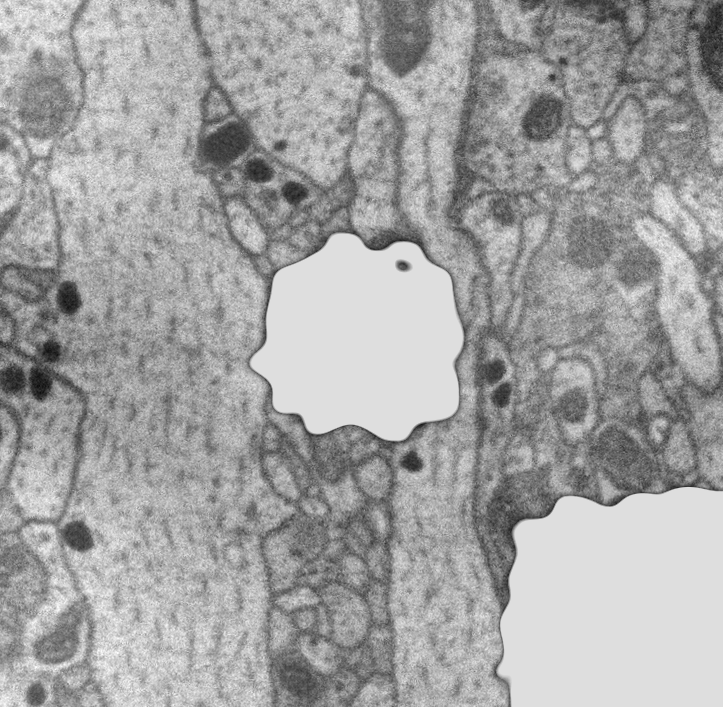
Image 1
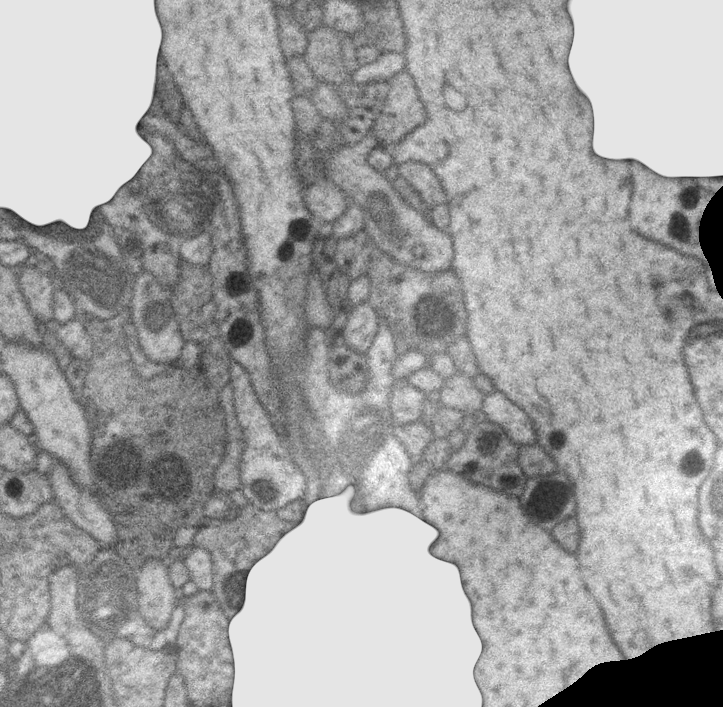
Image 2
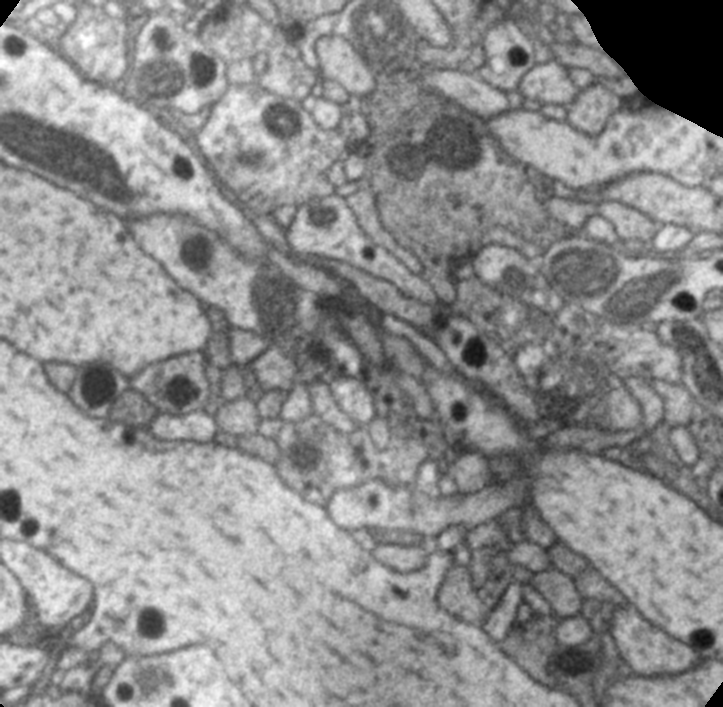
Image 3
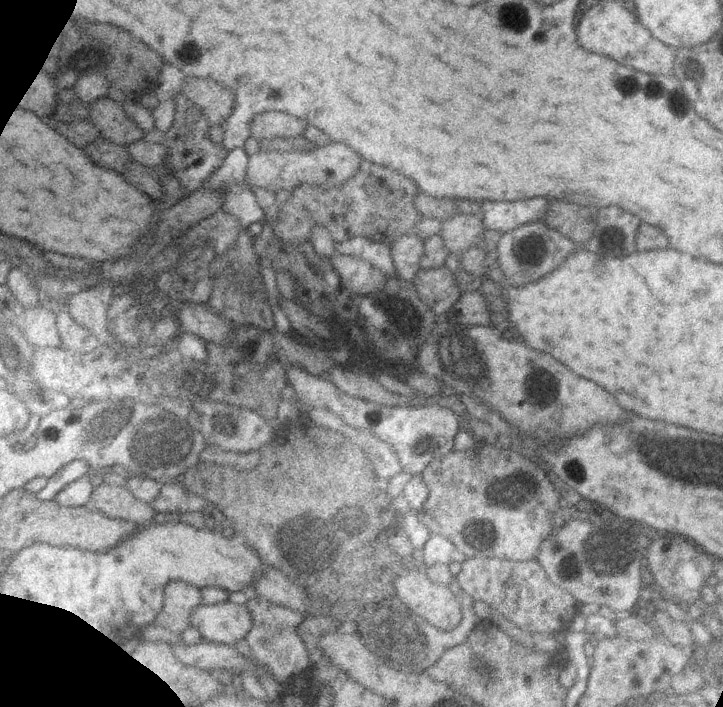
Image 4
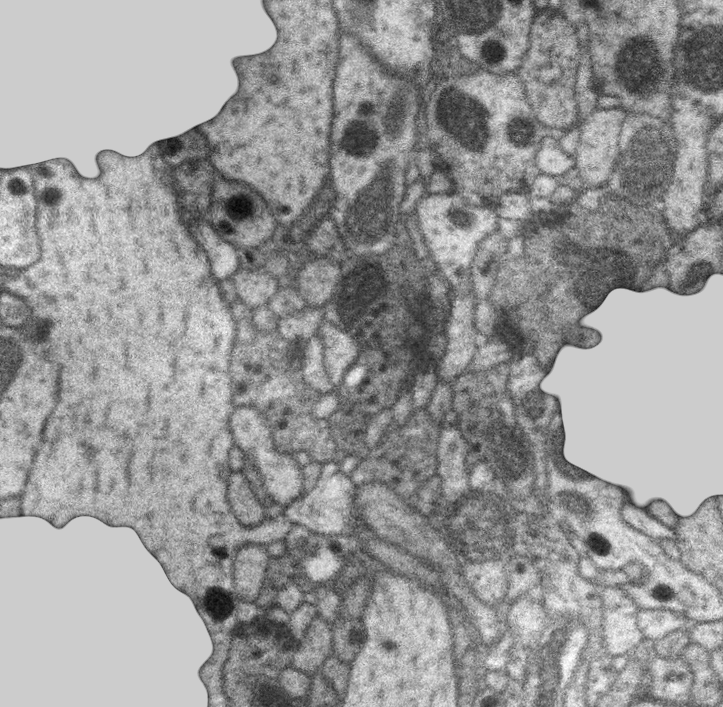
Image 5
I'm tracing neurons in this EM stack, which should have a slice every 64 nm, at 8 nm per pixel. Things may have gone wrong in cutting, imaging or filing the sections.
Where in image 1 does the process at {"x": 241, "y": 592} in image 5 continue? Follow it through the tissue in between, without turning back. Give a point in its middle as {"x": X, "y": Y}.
{"x": 293, "y": 546}

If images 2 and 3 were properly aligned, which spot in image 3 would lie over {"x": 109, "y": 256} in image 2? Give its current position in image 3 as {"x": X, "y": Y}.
{"x": 591, "y": 295}

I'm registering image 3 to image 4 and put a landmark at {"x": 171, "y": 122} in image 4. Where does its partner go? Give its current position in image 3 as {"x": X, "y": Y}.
{"x": 509, "y": 585}

